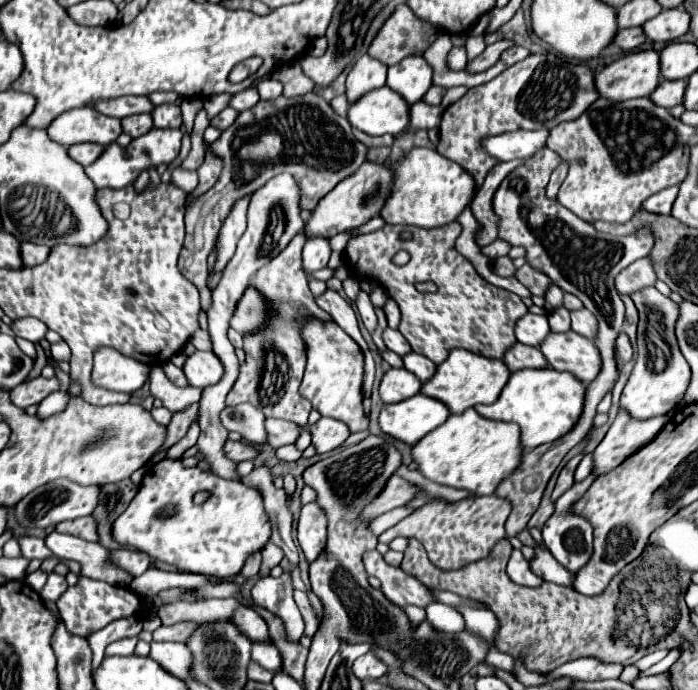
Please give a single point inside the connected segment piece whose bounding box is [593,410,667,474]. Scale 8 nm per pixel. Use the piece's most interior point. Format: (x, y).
(626, 435)

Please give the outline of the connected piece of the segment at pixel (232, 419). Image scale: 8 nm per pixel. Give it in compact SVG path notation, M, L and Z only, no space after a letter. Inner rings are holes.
M239 404L221 412L221 422L229 432L239 432L247 444L255 448L267 444L265 416L253 404Z

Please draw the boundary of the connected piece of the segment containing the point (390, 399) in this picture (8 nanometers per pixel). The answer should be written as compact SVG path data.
M391 368L385 372L381 384L379 384L379 396L385 404L395 404L401 400L407 400L409 396L415 396L419 392L421 382L411 376L405 368Z

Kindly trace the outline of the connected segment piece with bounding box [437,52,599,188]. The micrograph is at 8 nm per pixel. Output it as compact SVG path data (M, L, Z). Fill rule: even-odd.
M551 52L527 56L527 60L521 60L503 70L491 82L471 88L461 100L443 112L437 152L457 162L465 172L473 176L475 186L481 188L489 170L501 162L483 152L481 142L487 136L497 136L513 130L551 130L561 122L579 118L597 98L599 94L595 92L593 74L587 66L571 64L559 56L551 56Z

